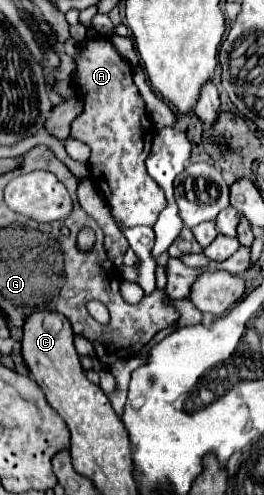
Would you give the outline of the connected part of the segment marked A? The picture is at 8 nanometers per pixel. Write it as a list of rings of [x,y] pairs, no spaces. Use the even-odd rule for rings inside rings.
[[[96,36],[96,40],[86,40],[84,42],[84,48],[82,48],[80,56],[76,58],[76,78],[74,78],[74,82],[80,88],[80,94],[84,98],[84,112],[78,118],[74,118],[70,138],[80,140],[80,142],[84,142],[92,148],[90,174],[92,174],[94,184],[98,186],[98,190],[102,192],[106,202],[110,204],[112,214],[124,226],[138,226],[138,224],[154,226],[156,220],[158,220],[158,214],[166,206],[166,198],[164,198],[162,188],[148,176],[148,172],[144,168],[144,160],[148,158],[152,138],[146,132],[146,120],[144,118],[148,118],[148,114],[146,114],[146,108],[144,108],[144,100],[140,98],[138,88],[132,80],[130,64],[116,52],[116,48],[112,46],[112,42],[108,38],[98,38]]]

